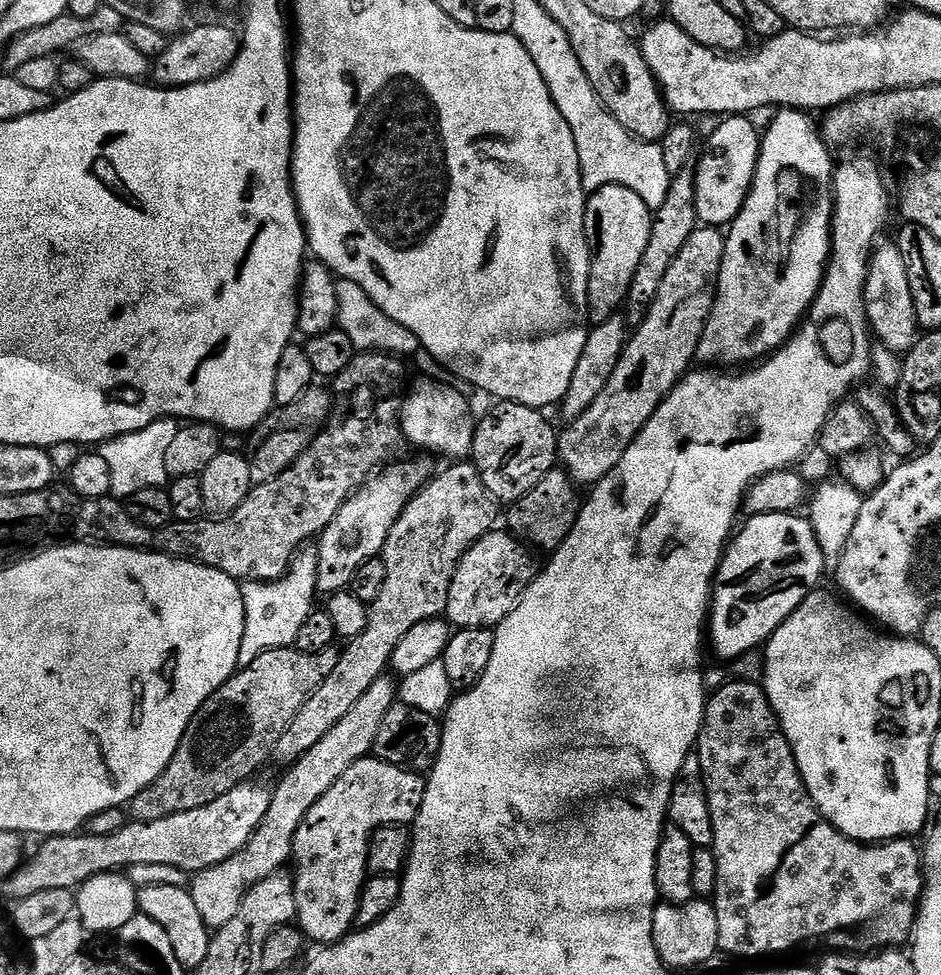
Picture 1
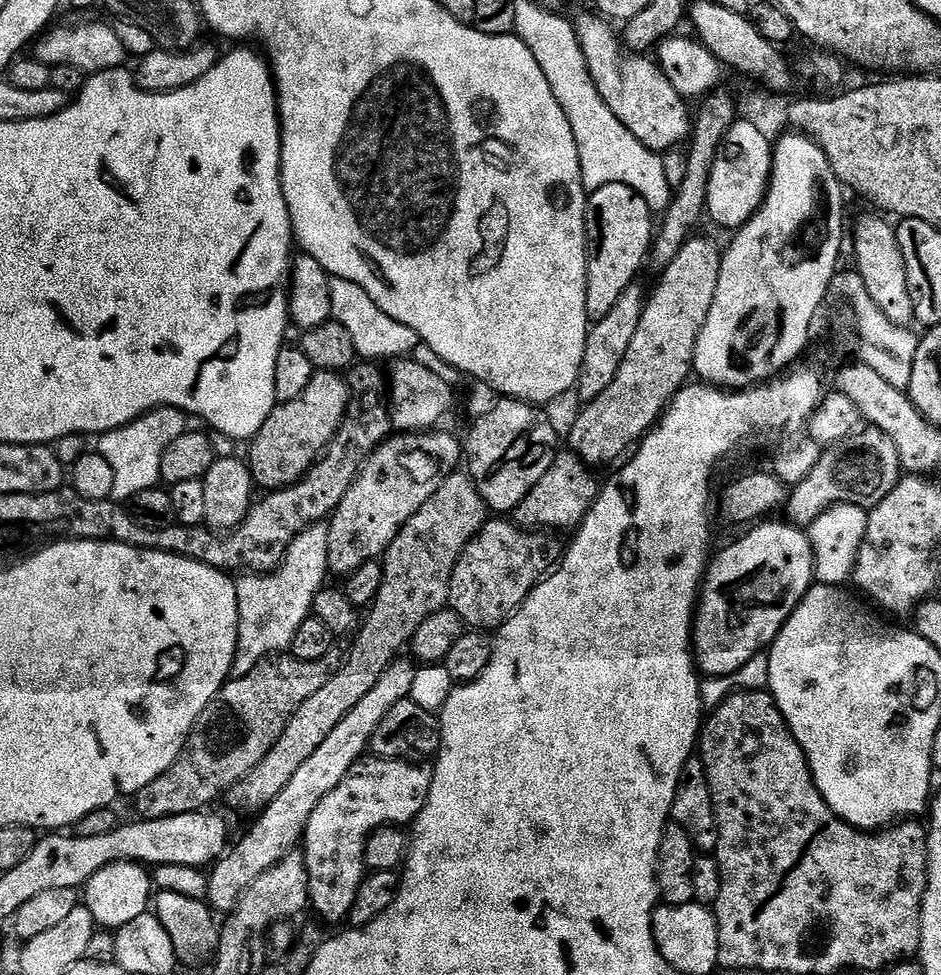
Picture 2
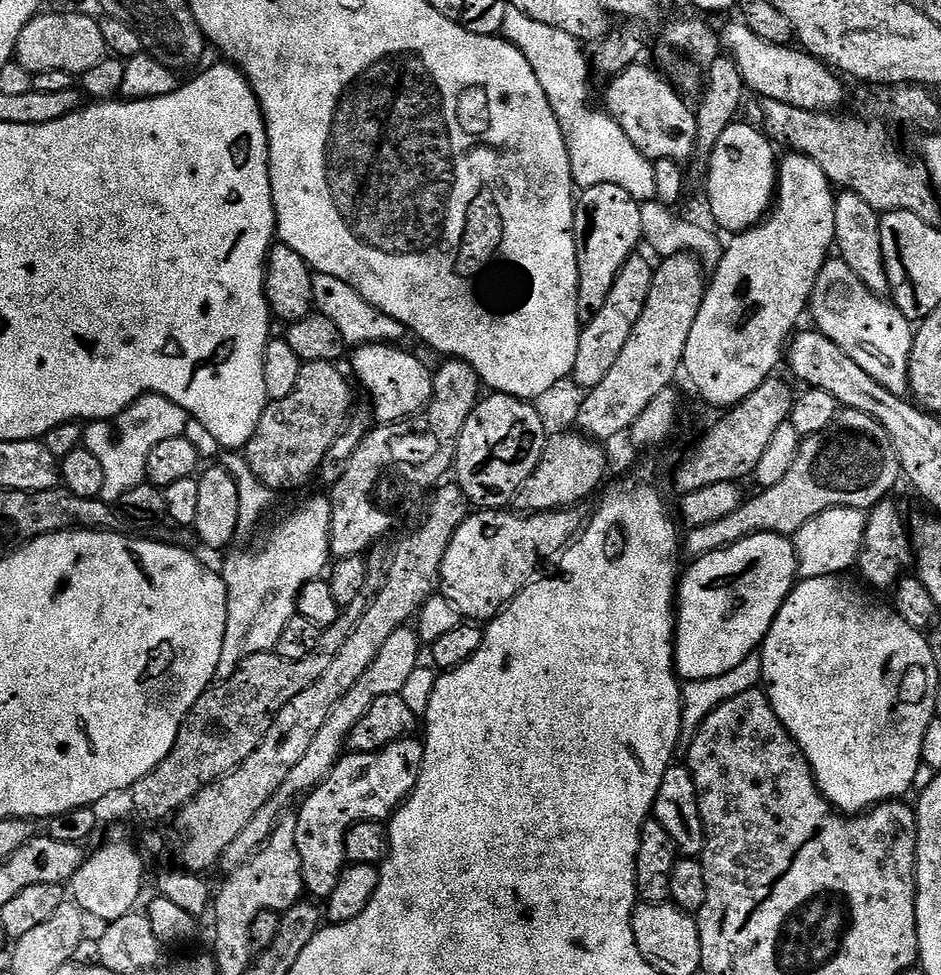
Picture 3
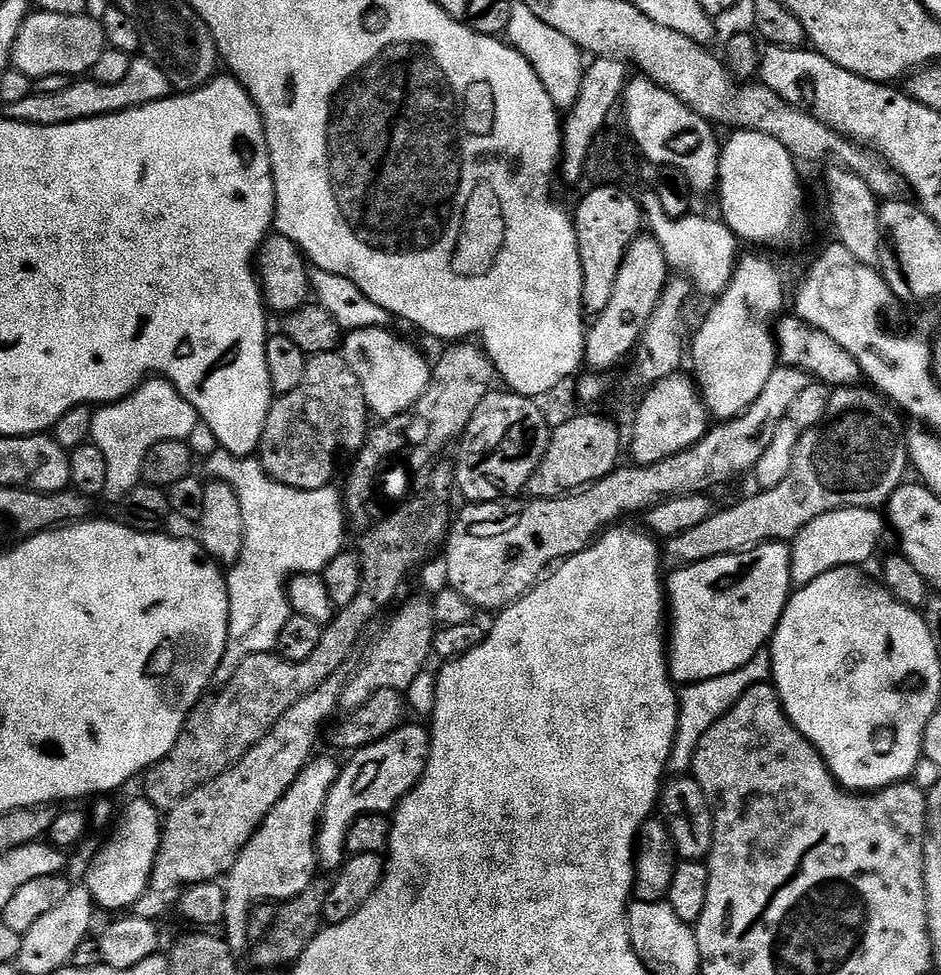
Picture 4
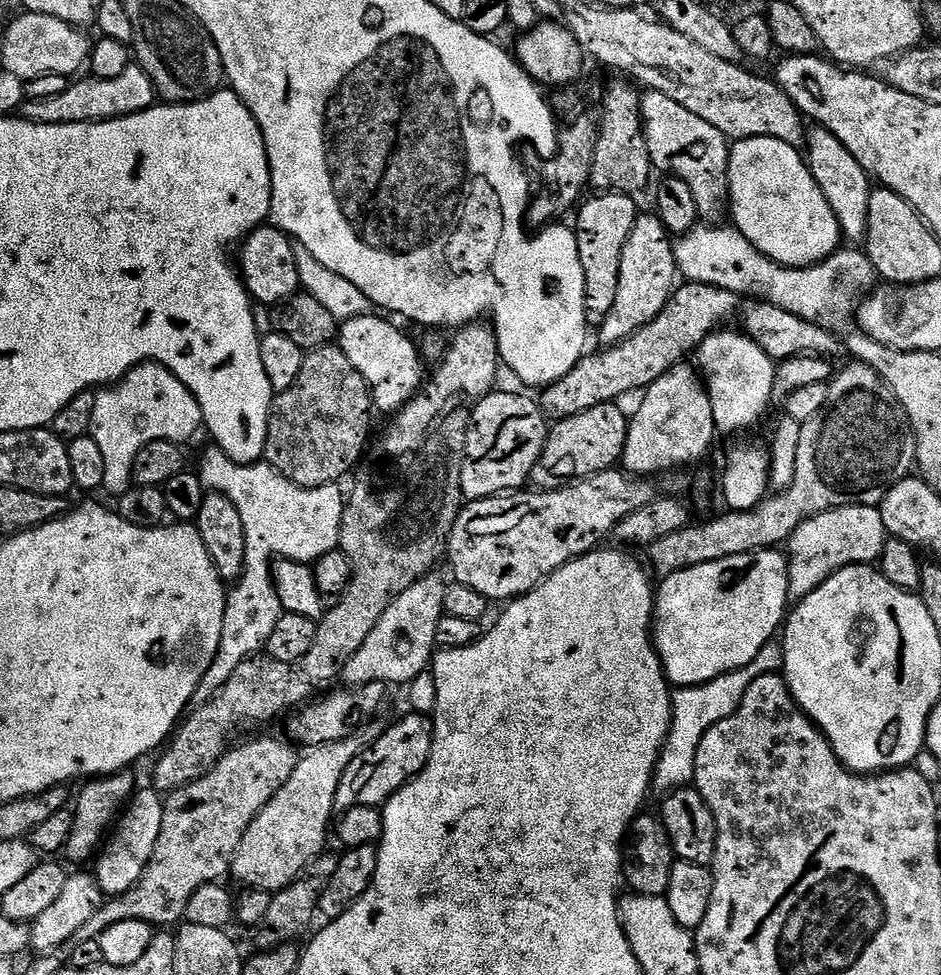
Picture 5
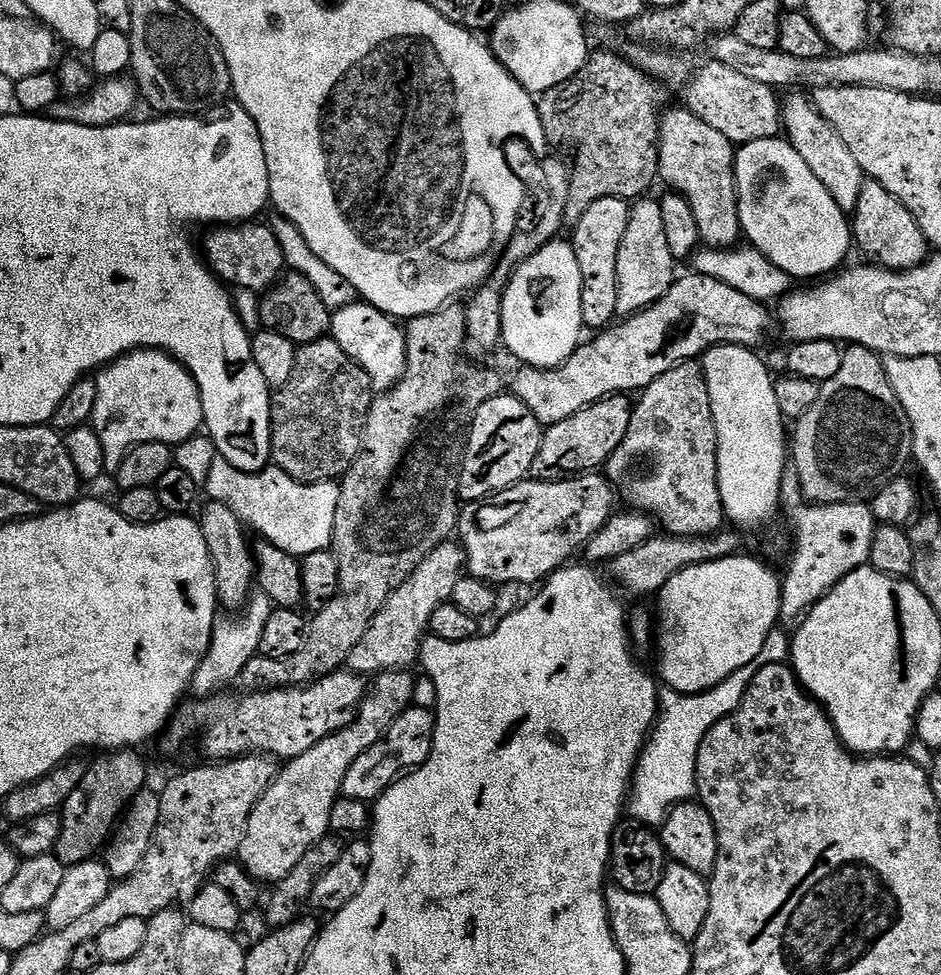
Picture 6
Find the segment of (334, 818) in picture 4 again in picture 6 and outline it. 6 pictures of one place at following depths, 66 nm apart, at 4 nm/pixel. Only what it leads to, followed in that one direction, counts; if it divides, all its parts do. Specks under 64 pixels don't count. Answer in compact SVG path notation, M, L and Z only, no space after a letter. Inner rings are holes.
M409 706L401 716L396 717L384 737L374 742L374 746L370 746L370 750L366 750L366 754L362 754L350 770L346 770L343 795L365 802L377 800L401 776L414 768L421 768L428 761L434 746L435 729L436 714L433 709Z

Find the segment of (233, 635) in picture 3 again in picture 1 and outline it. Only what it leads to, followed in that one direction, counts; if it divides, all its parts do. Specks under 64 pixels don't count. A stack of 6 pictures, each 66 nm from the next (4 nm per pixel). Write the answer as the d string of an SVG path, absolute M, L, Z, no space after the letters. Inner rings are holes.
M301 550L288 568L288 572L280 580L272 580L269 584L248 582L240 589L244 599L246 626L240 651L240 668L248 668L254 658L275 648L290 648L295 645L298 630L302 630L302 622L314 611L315 600L318 600L316 579L318 578L318 558L315 551Z

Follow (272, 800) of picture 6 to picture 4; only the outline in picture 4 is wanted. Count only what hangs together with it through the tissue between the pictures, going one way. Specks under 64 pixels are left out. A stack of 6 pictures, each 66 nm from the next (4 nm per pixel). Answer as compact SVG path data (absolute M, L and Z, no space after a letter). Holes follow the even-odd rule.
M317 755L294 778L290 790L266 814L260 829L246 842L238 854L234 866L223 881L226 894L226 914L222 925L223 935L233 952L244 954L249 951L248 923L252 909L265 902L293 900L318 876L316 858L316 829L320 826L320 815L326 798L340 776L341 765L328 756Z

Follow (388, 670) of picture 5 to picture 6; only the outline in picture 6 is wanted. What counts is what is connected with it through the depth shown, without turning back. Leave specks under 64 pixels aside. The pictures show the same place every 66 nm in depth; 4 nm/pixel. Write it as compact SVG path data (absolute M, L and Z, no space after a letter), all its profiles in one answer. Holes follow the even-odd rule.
M445 542L439 544L390 594L386 606L378 610L374 622L370 622L370 630L362 637L362 642L354 646L353 652L347 662L347 667L351 671L361 674L379 674L382 672L399 672L411 669L417 663L420 655L420 644L428 632L430 614L438 610L438 606L449 603L454 594L454 586L458 586L461 576L465 575L466 561L464 559L464 549L456 542Z

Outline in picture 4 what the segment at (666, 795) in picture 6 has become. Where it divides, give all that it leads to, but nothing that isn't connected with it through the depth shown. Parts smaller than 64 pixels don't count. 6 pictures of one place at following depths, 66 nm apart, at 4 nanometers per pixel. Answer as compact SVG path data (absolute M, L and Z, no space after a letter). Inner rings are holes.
M769 649L759 651L750 662L730 674L722 674L719 678L710 678L697 684L687 685L679 693L680 724L676 728L676 741L672 747L670 768L673 773L684 774L691 769L692 759L698 750L698 742L702 742L702 734L718 722L727 712L741 700L746 690L758 683L767 683L772 674L772 656Z

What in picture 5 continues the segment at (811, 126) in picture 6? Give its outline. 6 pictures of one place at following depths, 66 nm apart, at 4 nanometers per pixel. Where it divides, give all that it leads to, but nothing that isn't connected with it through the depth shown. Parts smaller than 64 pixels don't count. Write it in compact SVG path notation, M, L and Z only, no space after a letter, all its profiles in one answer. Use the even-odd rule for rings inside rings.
M819 126L807 133L806 159L822 194L826 194L826 202L830 202L830 210L834 210L834 218L838 218L843 239L848 242L863 241L868 234L870 194L874 187L867 170L858 166L854 154L850 154L850 150L846 150L846 146L842 146L834 134Z

